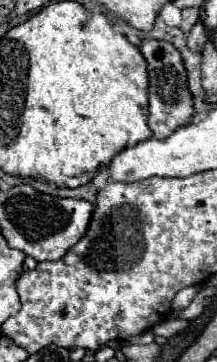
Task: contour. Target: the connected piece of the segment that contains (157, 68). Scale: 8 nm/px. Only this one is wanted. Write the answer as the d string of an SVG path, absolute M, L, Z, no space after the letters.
M144 39L138 49L148 63L148 77L150 77L148 127L152 129L154 137L168 137L178 127L186 125L194 115L192 95L186 85L186 69L182 65L182 57L180 57L178 49L174 49L174 45L170 45L168 41L158 41L158 39Z

